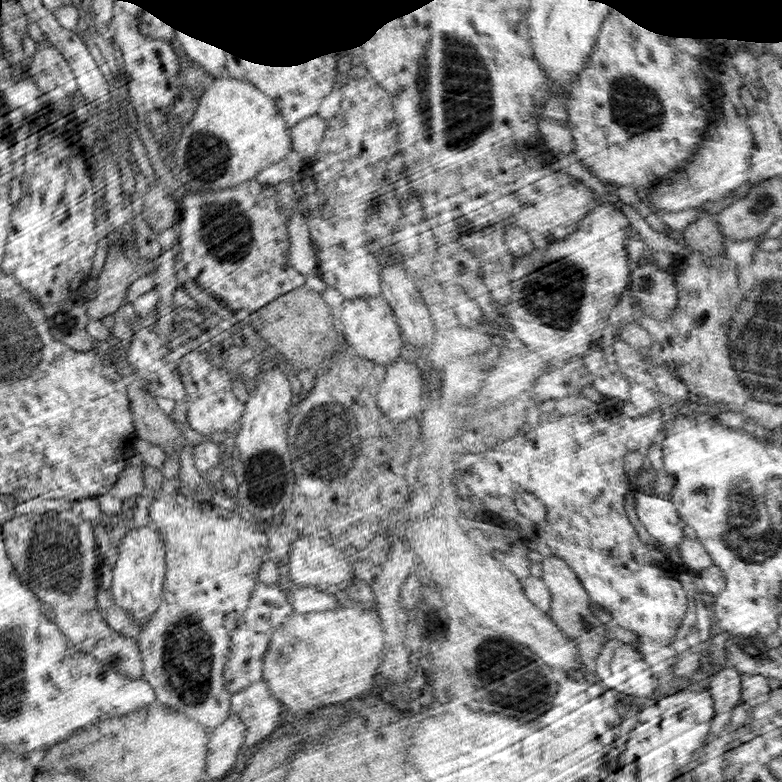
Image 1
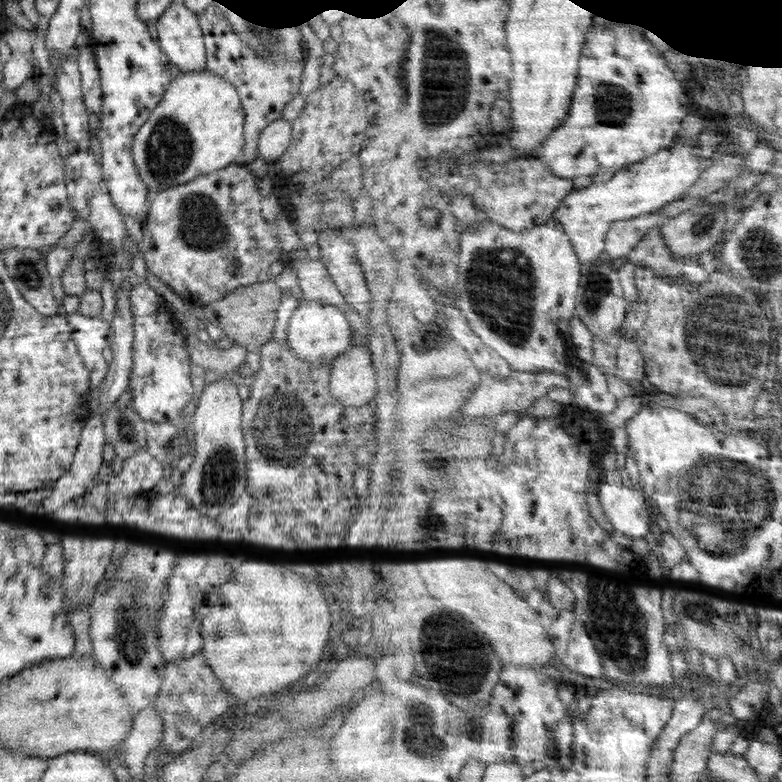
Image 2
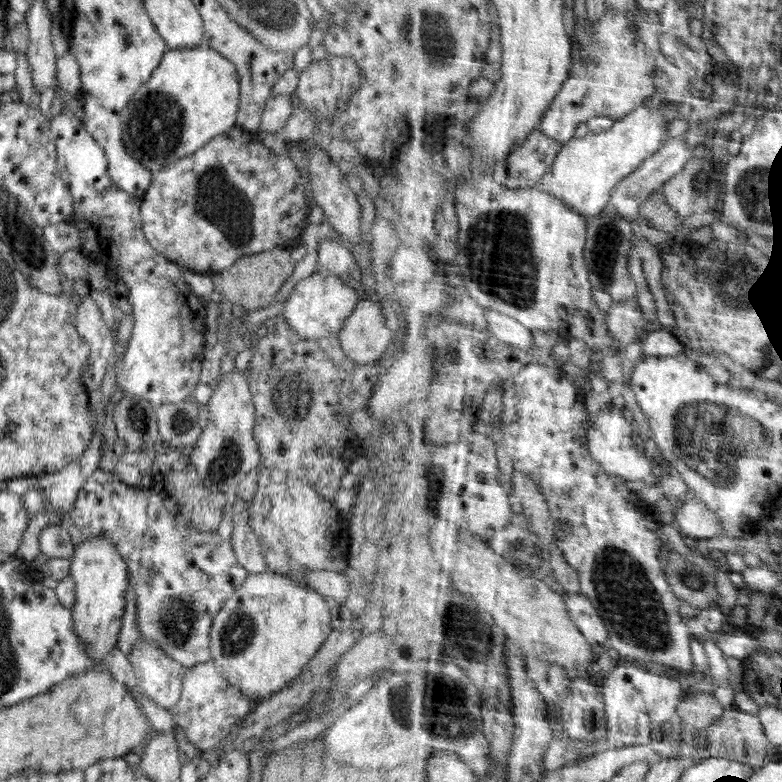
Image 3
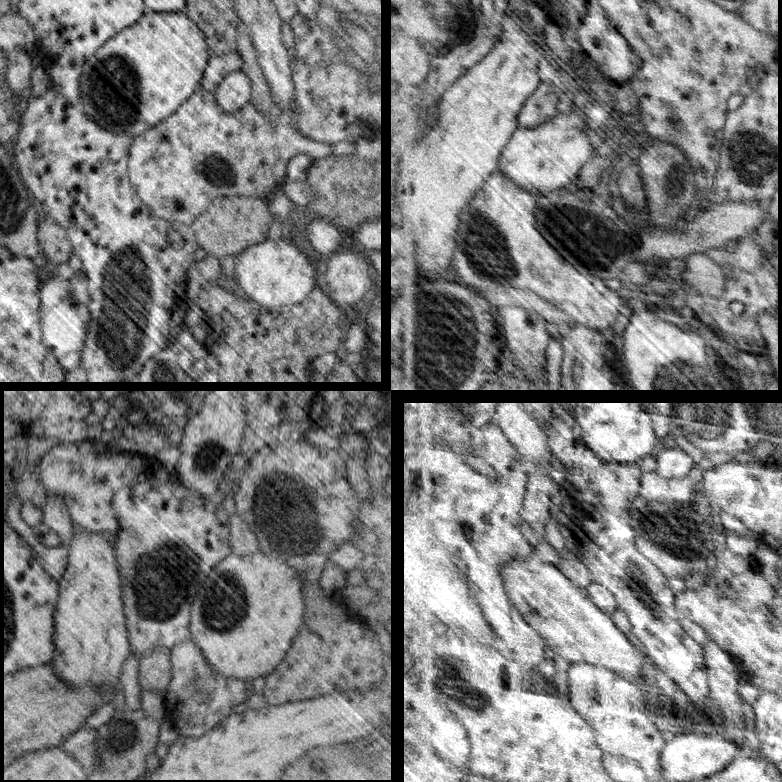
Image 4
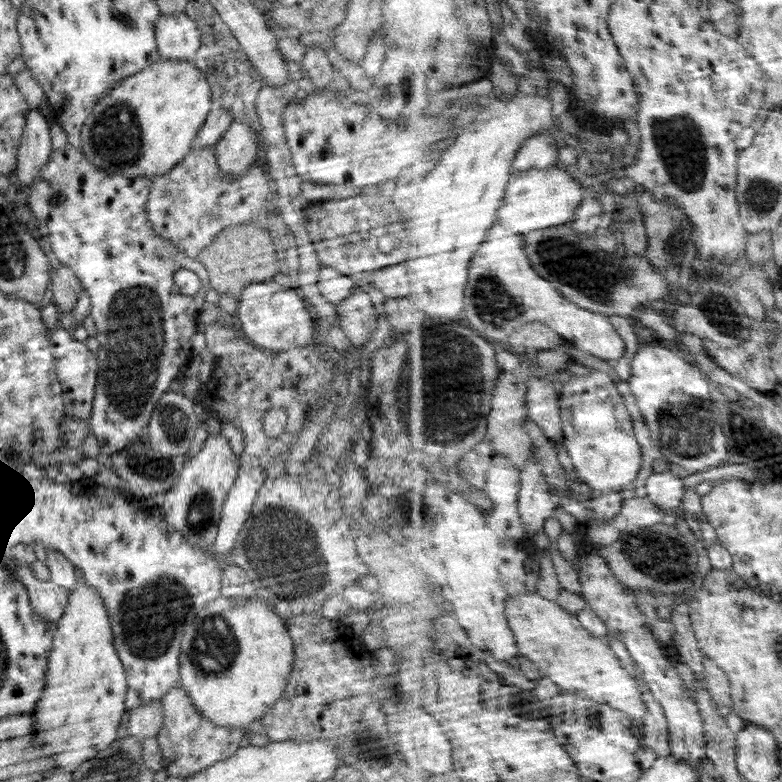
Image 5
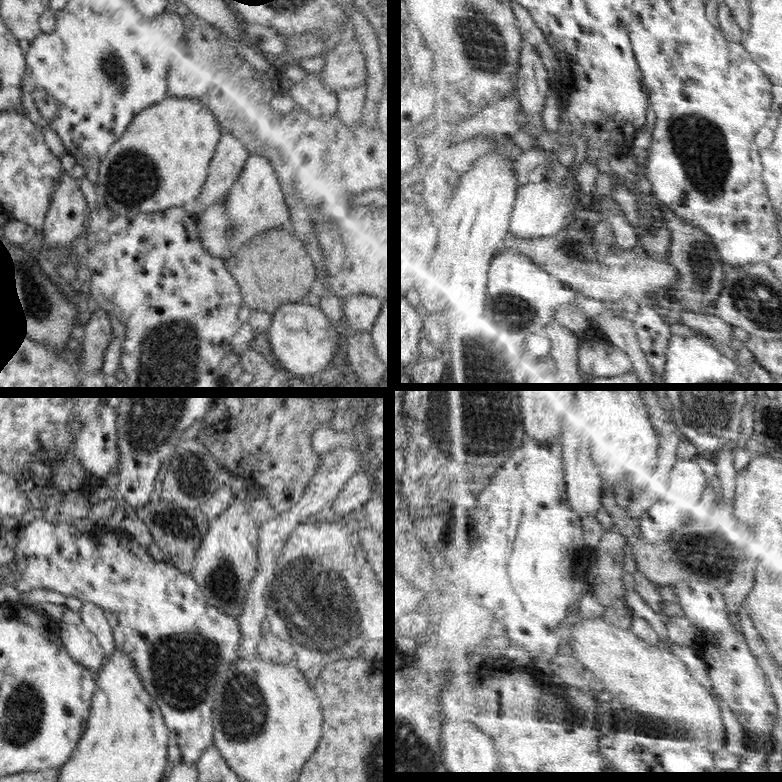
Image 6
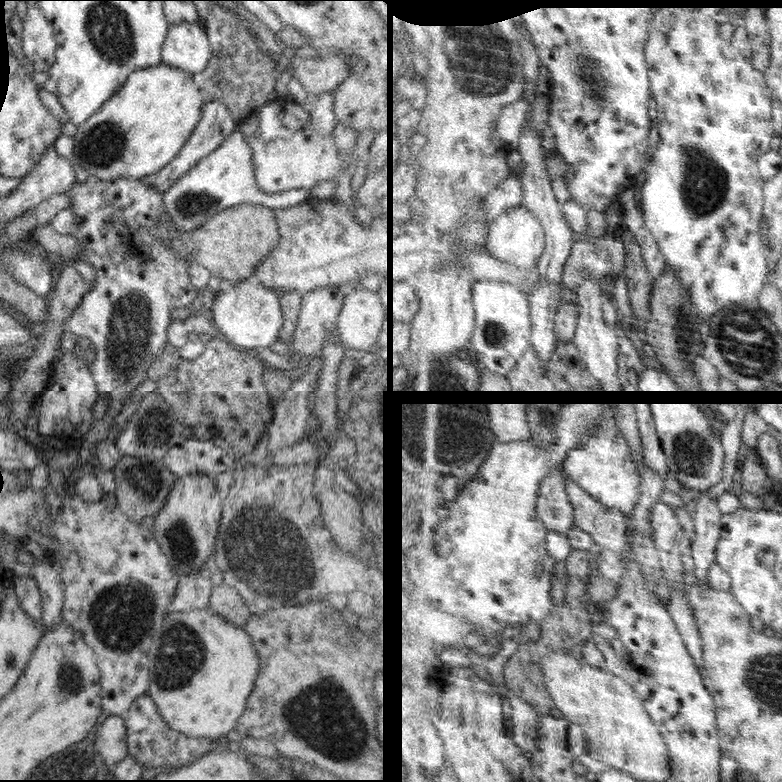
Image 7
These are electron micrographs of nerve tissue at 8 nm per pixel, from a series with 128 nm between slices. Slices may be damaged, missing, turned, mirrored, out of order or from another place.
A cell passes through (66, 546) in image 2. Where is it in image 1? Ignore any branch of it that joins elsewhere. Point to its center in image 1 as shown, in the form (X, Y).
(138, 579)

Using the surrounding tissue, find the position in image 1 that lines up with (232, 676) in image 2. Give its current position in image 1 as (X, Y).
(279, 703)

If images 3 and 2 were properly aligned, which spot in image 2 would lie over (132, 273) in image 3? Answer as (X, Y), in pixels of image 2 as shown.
(125, 299)

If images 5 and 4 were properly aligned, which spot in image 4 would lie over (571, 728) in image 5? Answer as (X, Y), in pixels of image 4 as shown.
(582, 705)

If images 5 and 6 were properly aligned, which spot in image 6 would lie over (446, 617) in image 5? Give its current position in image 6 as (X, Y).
(492, 630)

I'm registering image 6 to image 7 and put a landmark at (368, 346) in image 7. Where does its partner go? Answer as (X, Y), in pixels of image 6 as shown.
(411, 356)

